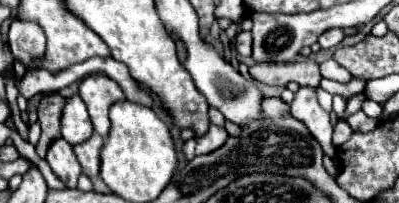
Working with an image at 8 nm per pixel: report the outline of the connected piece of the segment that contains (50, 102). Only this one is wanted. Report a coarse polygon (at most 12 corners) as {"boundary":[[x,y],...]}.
{"boundary":[[59,94],[39,102],[41,140],[35,148],[45,158],[59,134],[65,98]]}

